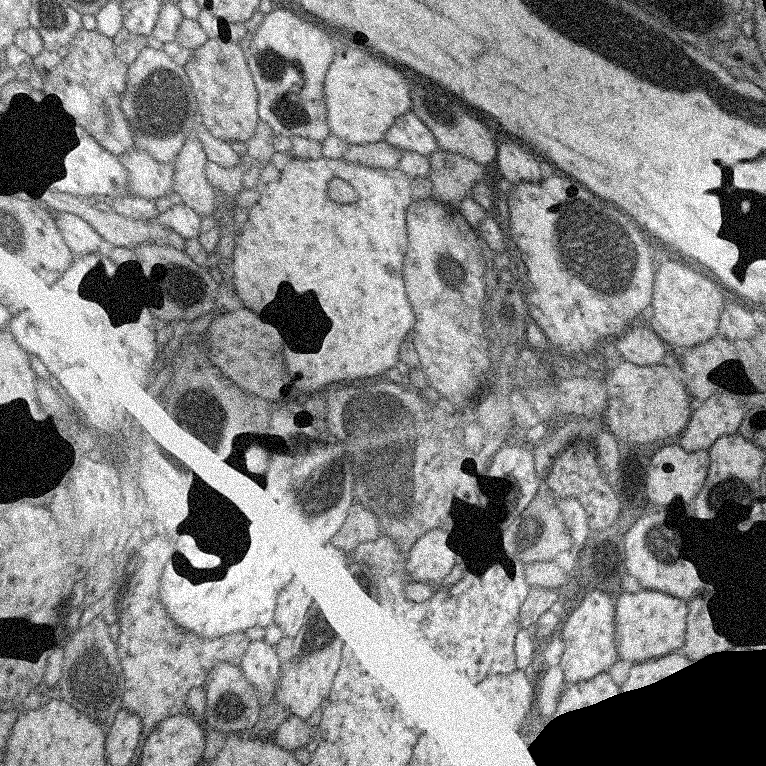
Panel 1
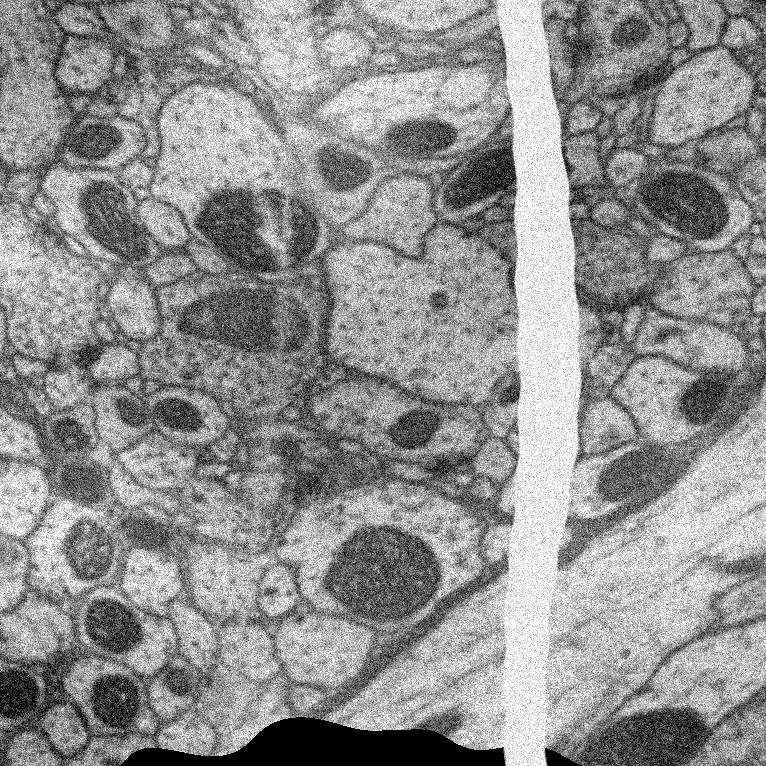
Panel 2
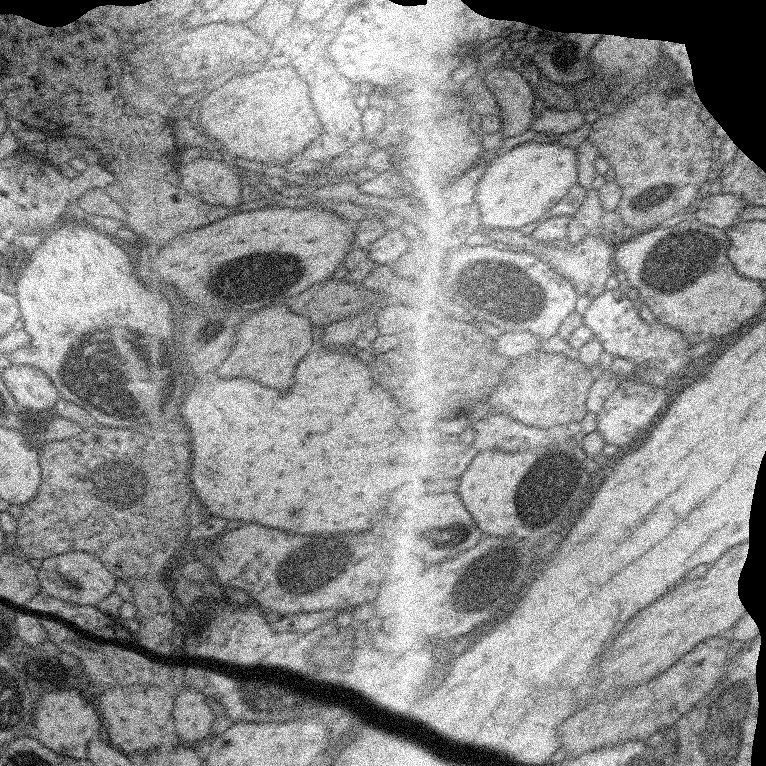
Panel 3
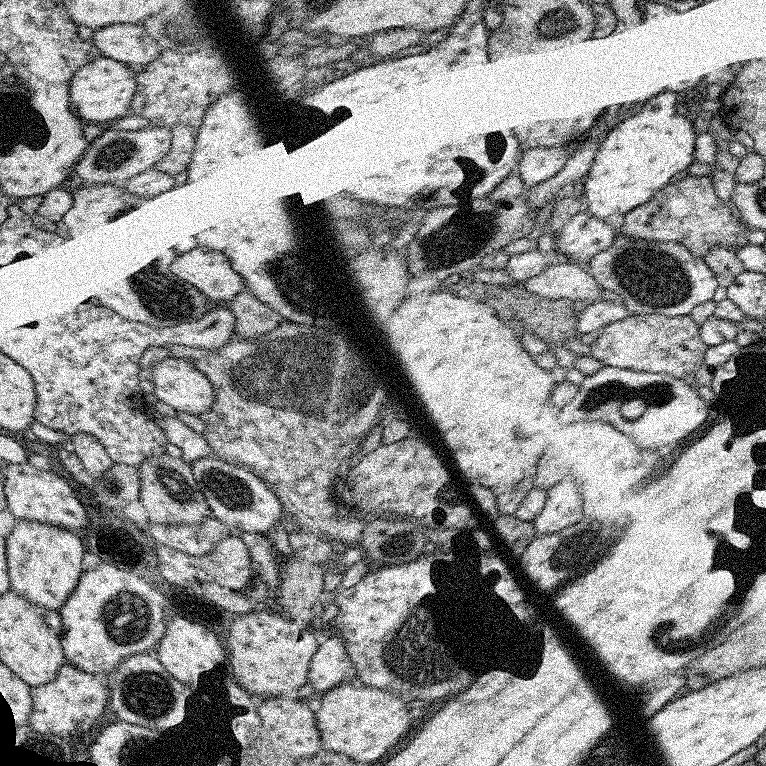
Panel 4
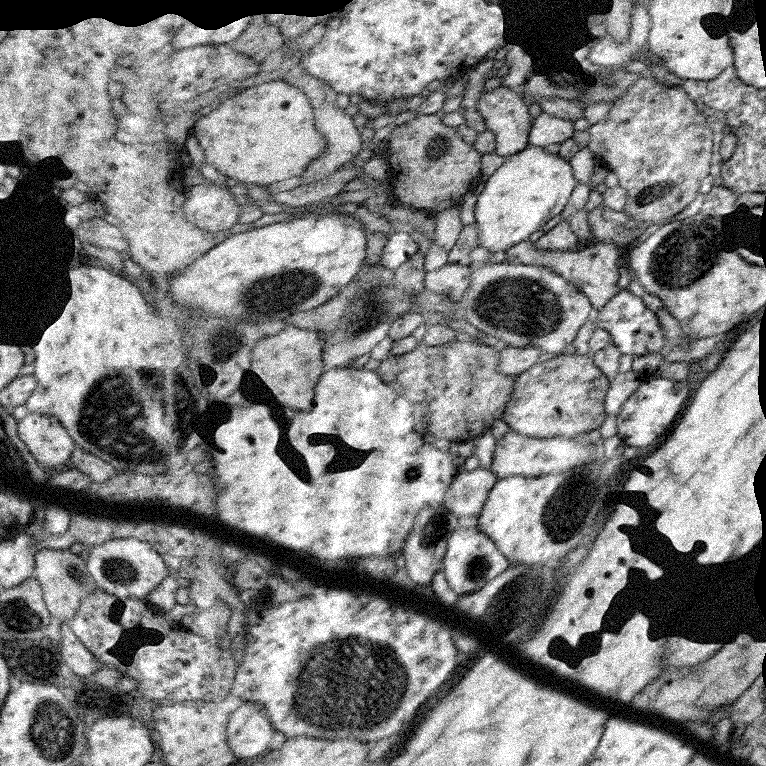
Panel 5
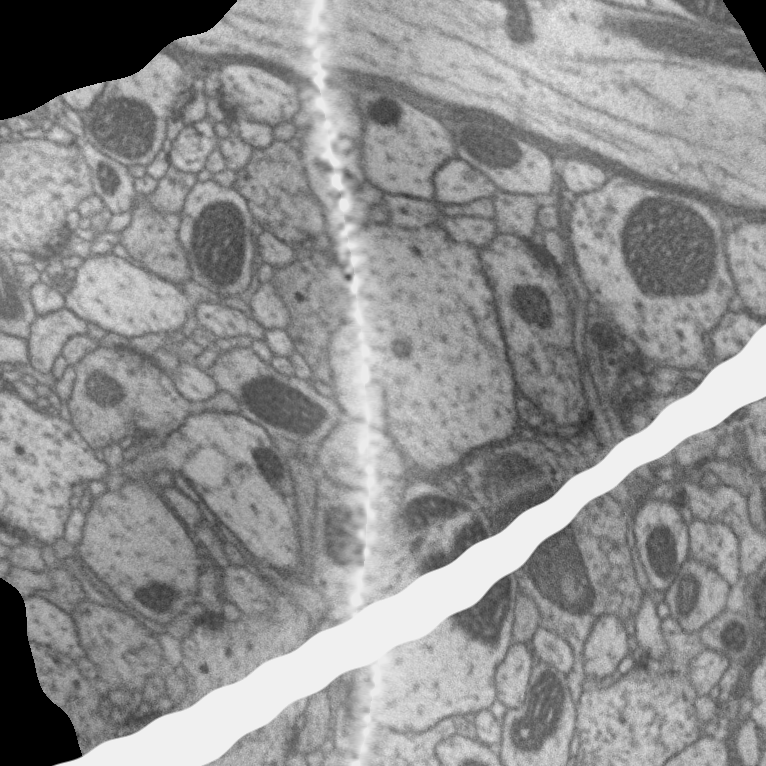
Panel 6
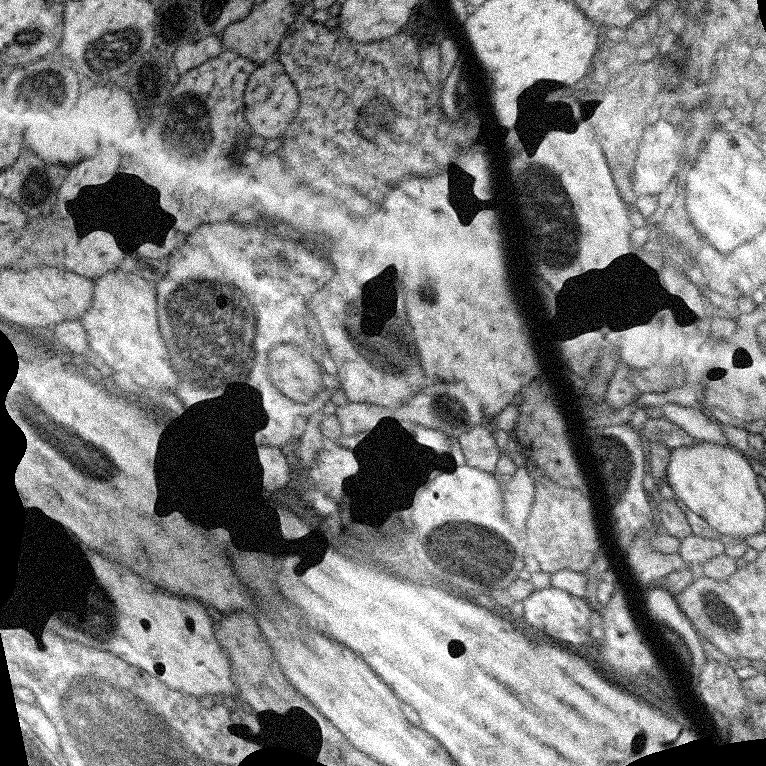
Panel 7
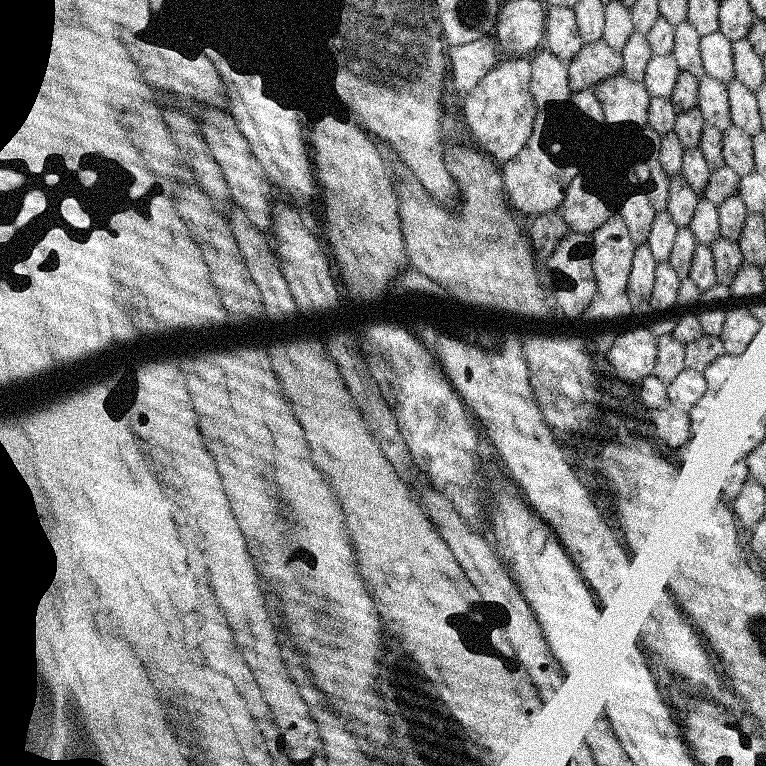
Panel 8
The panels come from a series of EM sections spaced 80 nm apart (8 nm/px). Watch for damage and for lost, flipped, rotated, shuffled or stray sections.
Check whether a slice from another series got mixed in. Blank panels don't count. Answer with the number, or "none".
8

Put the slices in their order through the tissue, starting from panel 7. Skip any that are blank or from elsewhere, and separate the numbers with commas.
7, 3, 5, 2, 6, 4, 1

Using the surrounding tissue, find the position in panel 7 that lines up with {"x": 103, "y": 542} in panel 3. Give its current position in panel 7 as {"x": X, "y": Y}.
{"x": 312, "y": 118}

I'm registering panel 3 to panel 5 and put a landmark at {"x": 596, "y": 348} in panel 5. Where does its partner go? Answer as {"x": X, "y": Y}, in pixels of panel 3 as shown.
{"x": 582, "y": 342}

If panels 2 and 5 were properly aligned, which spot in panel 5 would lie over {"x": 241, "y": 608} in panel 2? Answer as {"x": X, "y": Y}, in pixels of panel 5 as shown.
{"x": 217, "y": 758}

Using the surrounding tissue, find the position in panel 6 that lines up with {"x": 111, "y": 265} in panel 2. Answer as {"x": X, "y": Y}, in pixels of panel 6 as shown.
{"x": 574, "y": 698}

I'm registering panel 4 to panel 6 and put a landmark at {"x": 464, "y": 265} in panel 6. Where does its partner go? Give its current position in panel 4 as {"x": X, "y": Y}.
{"x": 489, "y": 465}

